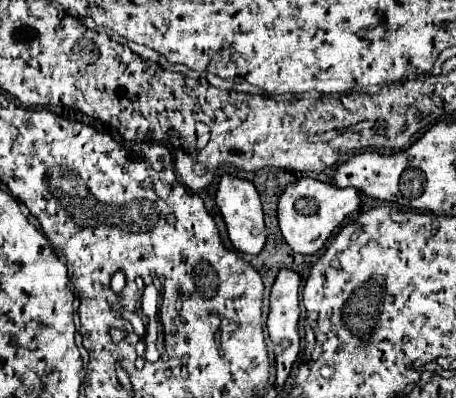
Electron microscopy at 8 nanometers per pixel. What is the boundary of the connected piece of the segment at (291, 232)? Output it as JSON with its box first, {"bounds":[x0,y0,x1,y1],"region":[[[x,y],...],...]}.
{"bounds":[278,178,360,254],"region":[[[300,178],[284,188],[278,198],[278,222],[286,244],[298,254],[314,254],[334,234],[342,220],[360,204],[360,194],[354,188],[336,188],[314,178]]]}

